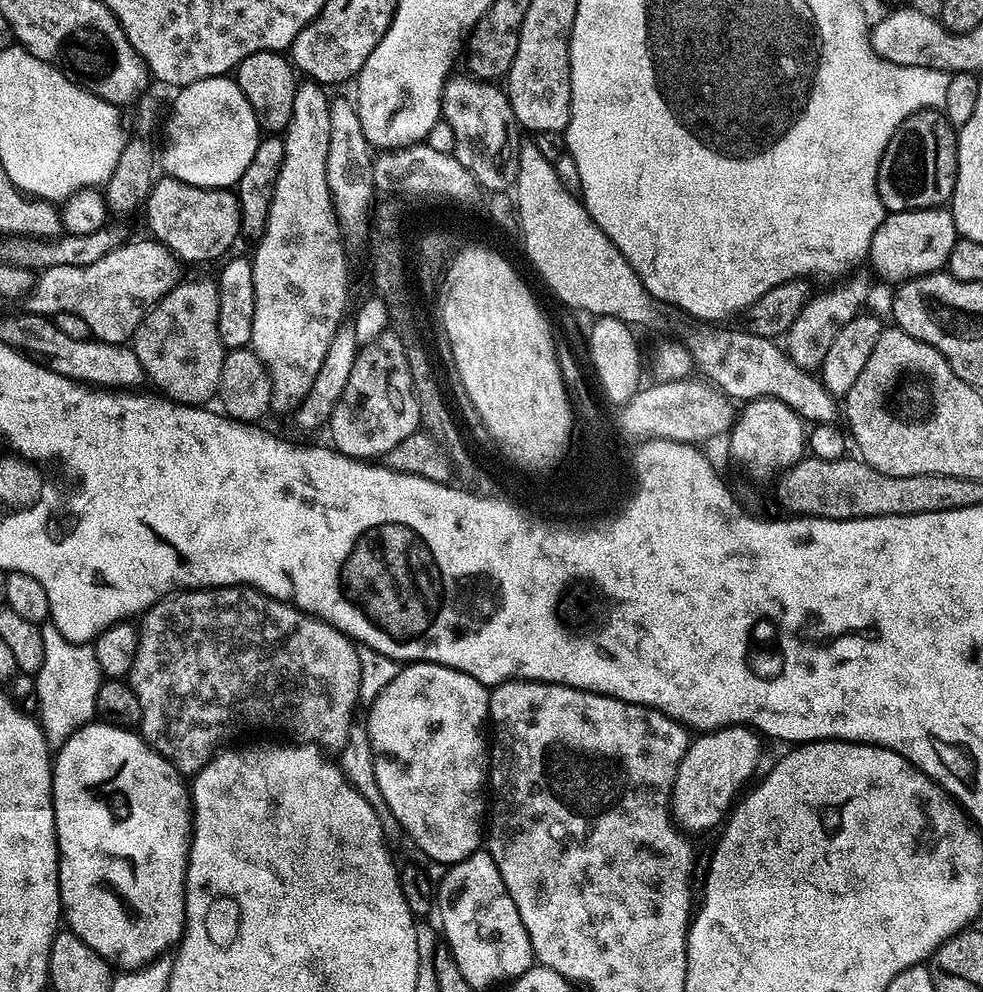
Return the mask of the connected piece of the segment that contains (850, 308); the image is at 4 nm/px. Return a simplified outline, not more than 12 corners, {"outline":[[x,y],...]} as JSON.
{"outline":[[873,277],[817,291],[786,334],[788,357],[819,369],[838,330],[861,315]]}

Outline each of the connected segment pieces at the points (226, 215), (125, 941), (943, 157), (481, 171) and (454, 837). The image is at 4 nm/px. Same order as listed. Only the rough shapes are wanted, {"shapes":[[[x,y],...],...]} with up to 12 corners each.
{"shapes":[[[164,174],[149,233],[183,263],[219,261],[241,239],[232,188]],[[143,736],[55,753],[67,927],[143,968],[186,935],[190,792]],[[916,112],[878,166],[888,212],[939,208],[956,189],[956,137]],[[444,81],[442,119],[476,179],[514,184],[514,117],[503,87]],[[408,662],[366,719],[386,805],[443,866],[486,832],[489,689]]]}

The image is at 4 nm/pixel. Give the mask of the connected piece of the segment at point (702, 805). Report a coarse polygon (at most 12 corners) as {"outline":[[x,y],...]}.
{"outline":[[747,726],[689,743],[670,801],[689,833],[725,819],[760,760]]}

